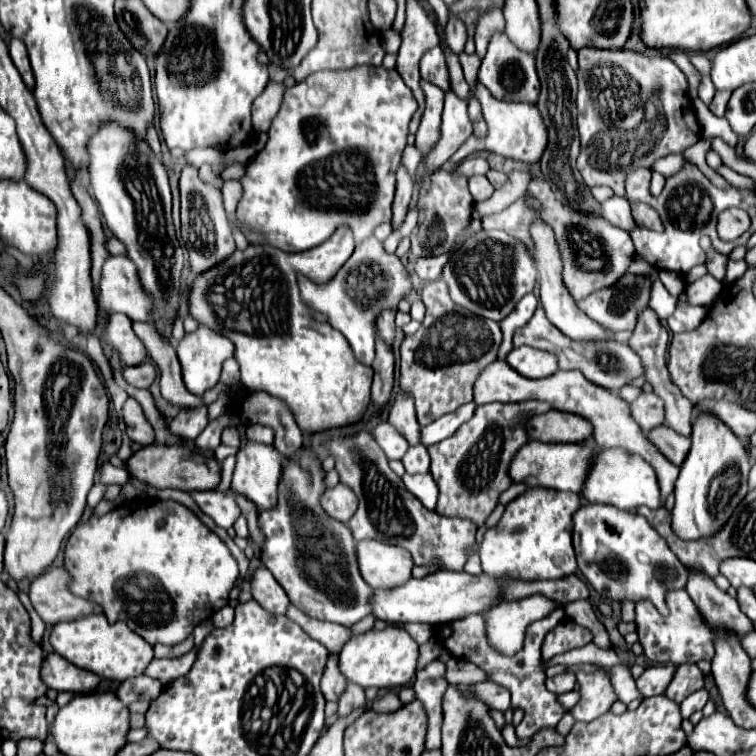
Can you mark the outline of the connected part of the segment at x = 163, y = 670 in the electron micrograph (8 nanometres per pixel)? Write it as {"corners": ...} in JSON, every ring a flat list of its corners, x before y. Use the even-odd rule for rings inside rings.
{"corners":[[193,648,191,652,187,652,187,654,179,656,179,658,155,658,155,660,147,666,145,674,157,676,163,684,169,684,171,680,187,674,187,672,191,670,195,658,197,658,197,648]]}

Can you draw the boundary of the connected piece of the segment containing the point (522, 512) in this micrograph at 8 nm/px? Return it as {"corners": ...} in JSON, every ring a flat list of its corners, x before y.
{"corners":[[551,488,525,490,521,496,517,496,513,502,505,506,505,512,499,524,485,532,485,538,479,548,483,572,495,578,509,574,513,580,547,580,547,578,563,578,563,576,575,574,577,560,571,546,571,534,573,534,573,514,579,508,581,508,581,498,577,492,559,492]]}

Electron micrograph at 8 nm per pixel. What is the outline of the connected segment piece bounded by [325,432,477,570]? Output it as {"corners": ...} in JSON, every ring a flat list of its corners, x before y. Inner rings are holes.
{"corners":[[359,432,355,436,339,436,325,442,325,446,335,456,335,468,341,476,341,482,347,484,359,498,359,508,355,516,349,520,349,528,357,540,379,540,385,544,397,544,401,548,407,548,415,560,415,564,429,566,433,560,441,564,443,570,463,570,467,562,467,550,475,544,475,524,461,520,461,518,443,518,435,514,435,510,427,510,405,486,403,480,389,468,387,456,375,442,375,438,369,432]]}

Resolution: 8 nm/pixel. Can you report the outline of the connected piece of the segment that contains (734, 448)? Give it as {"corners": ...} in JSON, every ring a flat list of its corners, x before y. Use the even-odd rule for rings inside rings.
{"corners":[[697,414,693,418,691,450,681,466,681,474,675,484,675,508,673,530,683,540,697,540,711,536,725,526,727,516,733,514,739,500,747,494,747,478,751,470,751,458,745,444,713,414]]}

